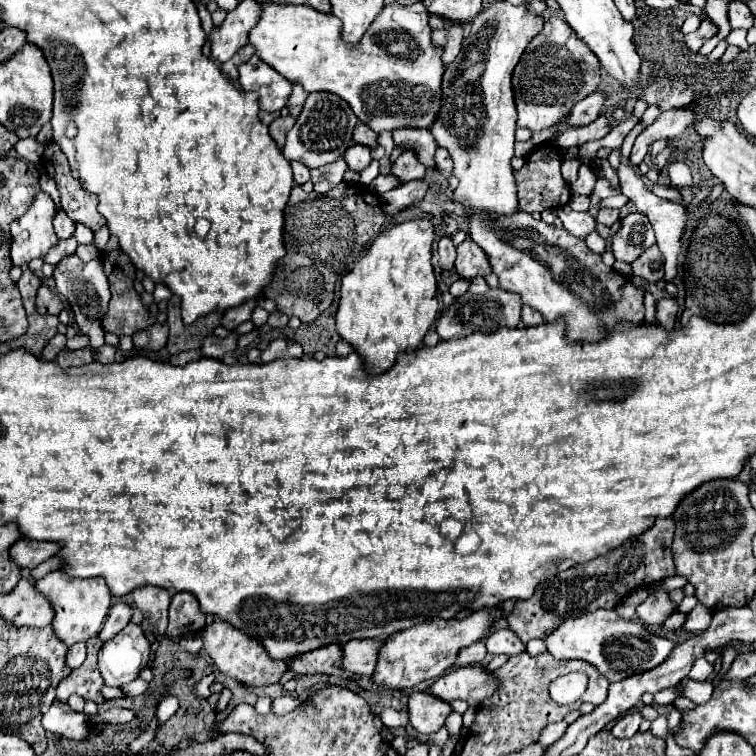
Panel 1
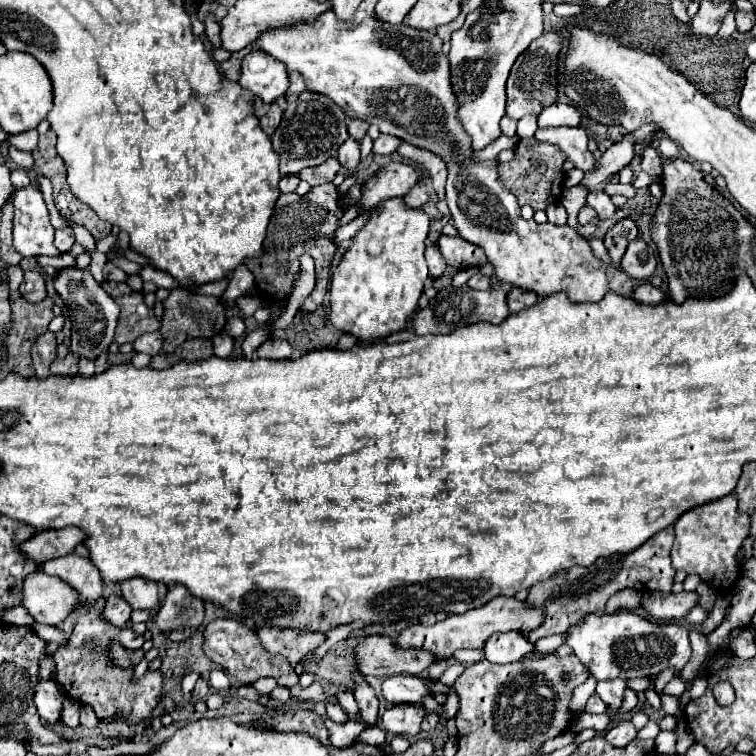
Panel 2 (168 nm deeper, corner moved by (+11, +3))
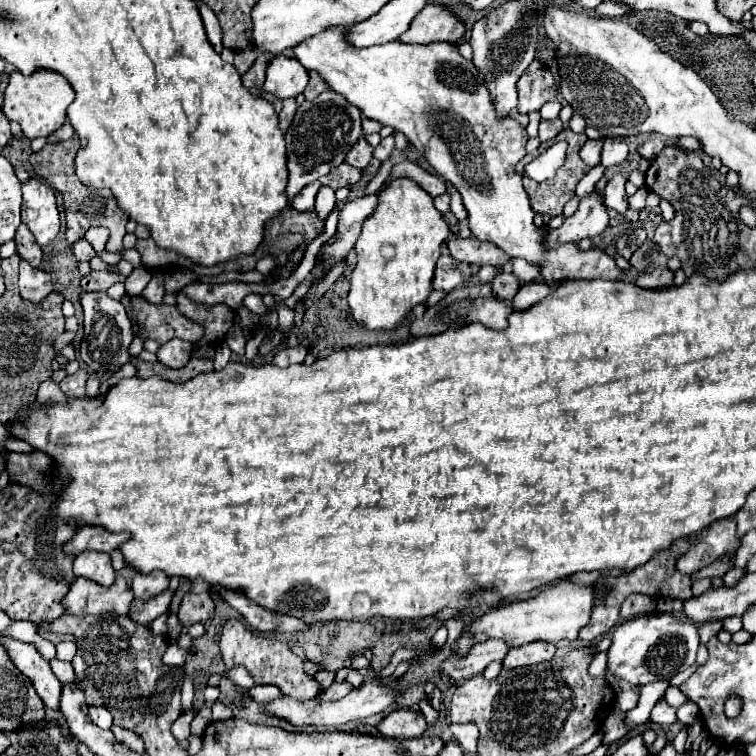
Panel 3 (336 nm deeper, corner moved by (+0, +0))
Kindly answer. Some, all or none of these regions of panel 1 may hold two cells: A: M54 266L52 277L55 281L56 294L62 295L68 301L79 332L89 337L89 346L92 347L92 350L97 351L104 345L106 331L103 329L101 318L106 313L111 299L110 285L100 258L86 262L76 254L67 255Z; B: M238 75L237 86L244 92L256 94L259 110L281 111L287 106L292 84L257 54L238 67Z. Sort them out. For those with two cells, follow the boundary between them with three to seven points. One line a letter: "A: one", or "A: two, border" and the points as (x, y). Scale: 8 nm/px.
A: one
B: one

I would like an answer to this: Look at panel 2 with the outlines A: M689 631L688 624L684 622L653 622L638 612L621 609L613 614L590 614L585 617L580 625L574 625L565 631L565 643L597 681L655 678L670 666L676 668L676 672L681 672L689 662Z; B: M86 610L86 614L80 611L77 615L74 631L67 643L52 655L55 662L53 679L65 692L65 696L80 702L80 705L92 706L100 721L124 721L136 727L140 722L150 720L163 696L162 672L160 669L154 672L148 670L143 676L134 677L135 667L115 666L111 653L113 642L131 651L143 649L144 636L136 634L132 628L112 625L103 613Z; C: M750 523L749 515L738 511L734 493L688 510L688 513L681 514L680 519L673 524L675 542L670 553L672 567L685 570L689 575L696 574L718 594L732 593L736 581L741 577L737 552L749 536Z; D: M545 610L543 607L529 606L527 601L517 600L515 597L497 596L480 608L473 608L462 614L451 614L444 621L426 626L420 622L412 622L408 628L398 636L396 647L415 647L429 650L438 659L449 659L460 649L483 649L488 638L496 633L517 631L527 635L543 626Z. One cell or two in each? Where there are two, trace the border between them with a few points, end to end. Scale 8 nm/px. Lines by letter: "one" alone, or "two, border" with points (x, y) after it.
A: one
B: one
C: one
D: one

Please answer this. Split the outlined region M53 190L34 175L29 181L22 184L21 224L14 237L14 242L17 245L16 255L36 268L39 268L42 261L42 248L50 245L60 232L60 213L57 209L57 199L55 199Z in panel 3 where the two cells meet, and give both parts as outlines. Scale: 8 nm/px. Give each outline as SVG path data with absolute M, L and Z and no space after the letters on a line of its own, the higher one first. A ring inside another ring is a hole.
M34 175L29 181L22 184L21 222L29 228L32 236L35 236L35 242L42 248L50 245L60 232L60 213L59 209L57 209L57 199L55 199L53 190L43 180Z
M21 222L19 225L14 242L17 245L17 256L22 260L26 260L32 267L39 268L42 261L42 247L35 242L35 236L32 236L29 228Z

